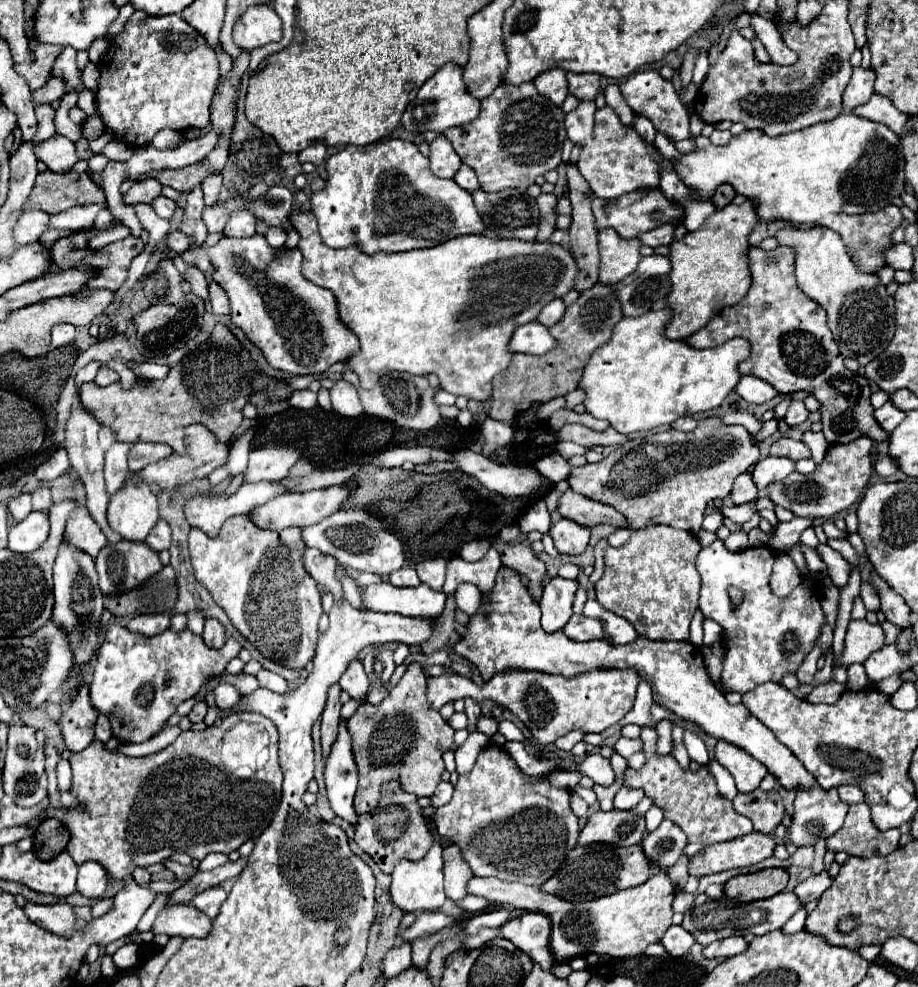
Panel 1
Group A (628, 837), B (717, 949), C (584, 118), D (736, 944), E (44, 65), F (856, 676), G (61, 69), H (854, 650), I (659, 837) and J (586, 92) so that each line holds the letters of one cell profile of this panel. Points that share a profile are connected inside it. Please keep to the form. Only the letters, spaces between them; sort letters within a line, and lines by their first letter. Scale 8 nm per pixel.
A
B D
C
E
F
G
H
I
J

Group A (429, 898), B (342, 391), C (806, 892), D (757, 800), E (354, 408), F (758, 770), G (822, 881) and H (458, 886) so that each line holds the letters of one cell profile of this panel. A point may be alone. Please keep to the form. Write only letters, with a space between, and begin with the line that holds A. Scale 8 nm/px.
A
B E
C G
D
F
H

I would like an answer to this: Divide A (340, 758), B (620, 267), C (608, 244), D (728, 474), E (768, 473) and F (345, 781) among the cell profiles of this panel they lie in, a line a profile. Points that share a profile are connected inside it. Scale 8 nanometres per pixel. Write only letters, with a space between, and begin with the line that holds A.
A F
B C
D
E

